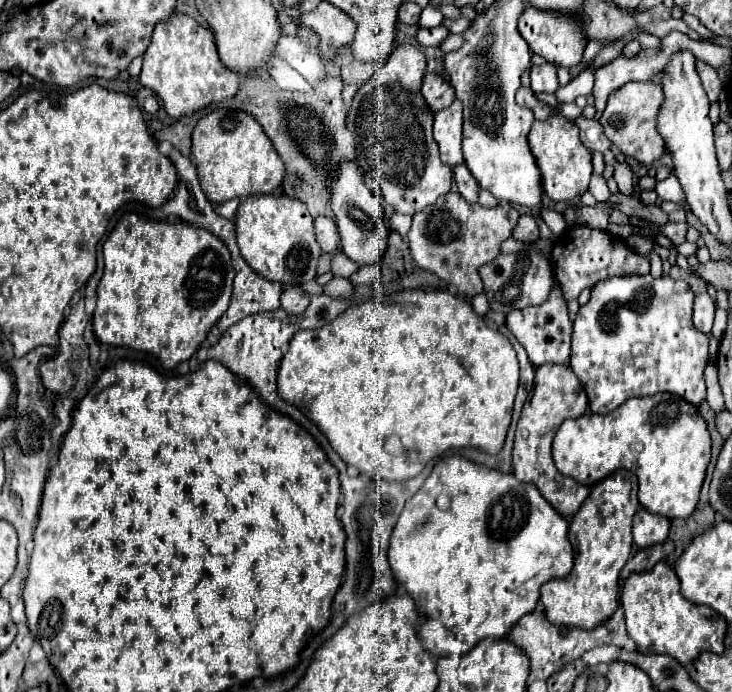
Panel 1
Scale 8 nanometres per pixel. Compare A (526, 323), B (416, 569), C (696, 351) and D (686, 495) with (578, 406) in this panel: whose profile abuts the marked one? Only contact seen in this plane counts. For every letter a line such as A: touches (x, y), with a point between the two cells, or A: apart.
A: touches (552, 362)
B: touches (541, 495)
C: touches (581, 383)
D: touches (552, 457)

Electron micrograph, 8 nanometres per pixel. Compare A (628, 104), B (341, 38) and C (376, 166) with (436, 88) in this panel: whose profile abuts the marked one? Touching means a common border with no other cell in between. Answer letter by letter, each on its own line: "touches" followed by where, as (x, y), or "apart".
A: apart
B: apart
C: touches (423, 96)

